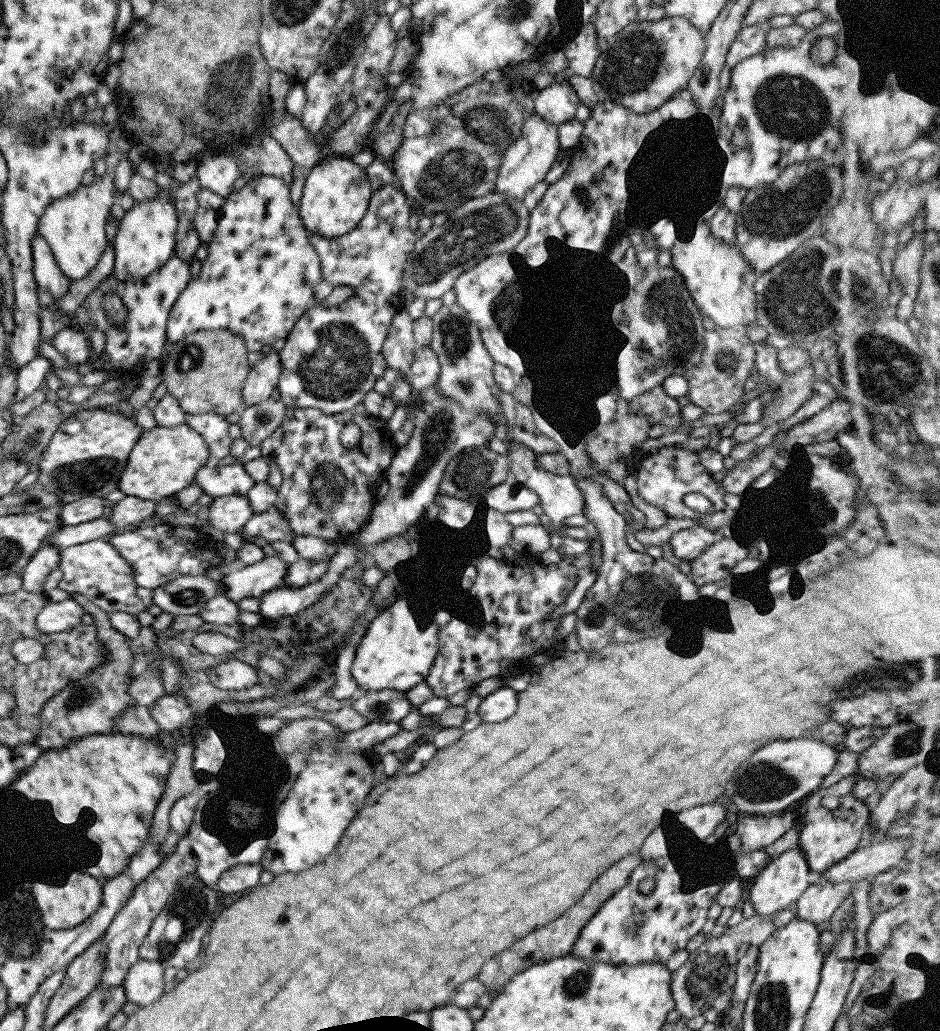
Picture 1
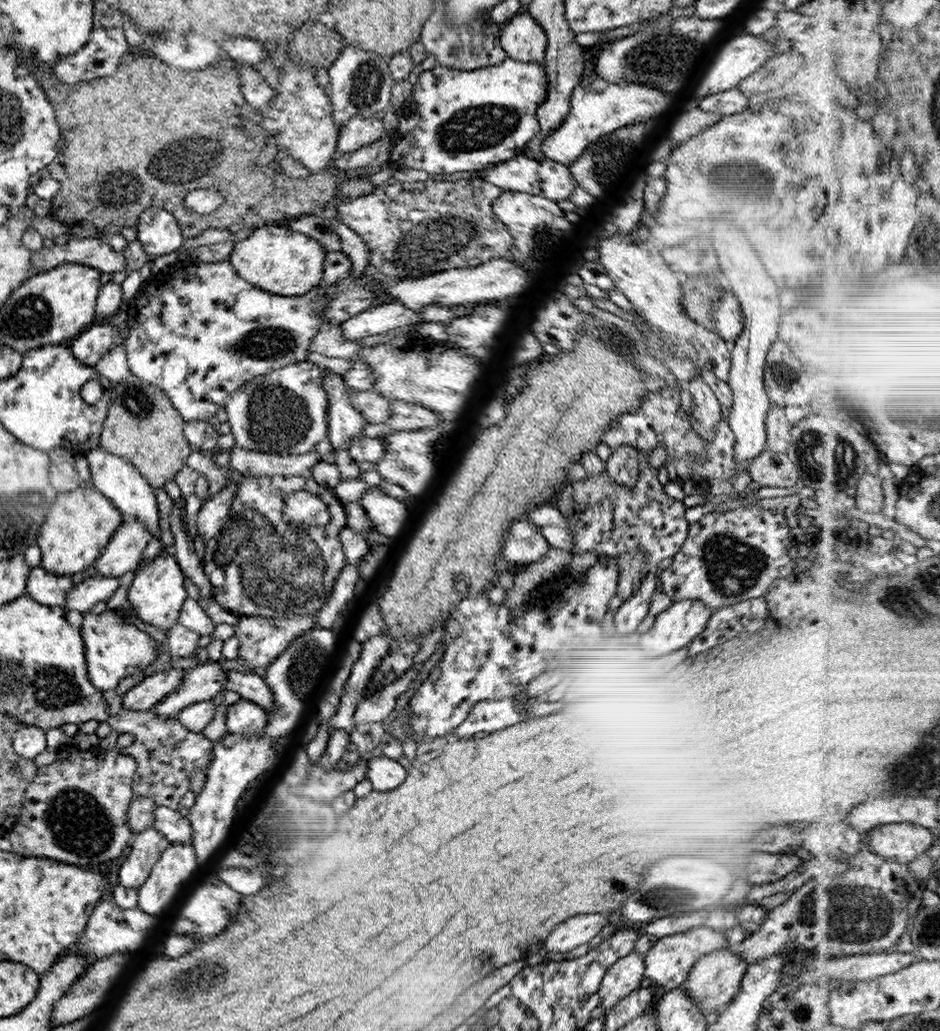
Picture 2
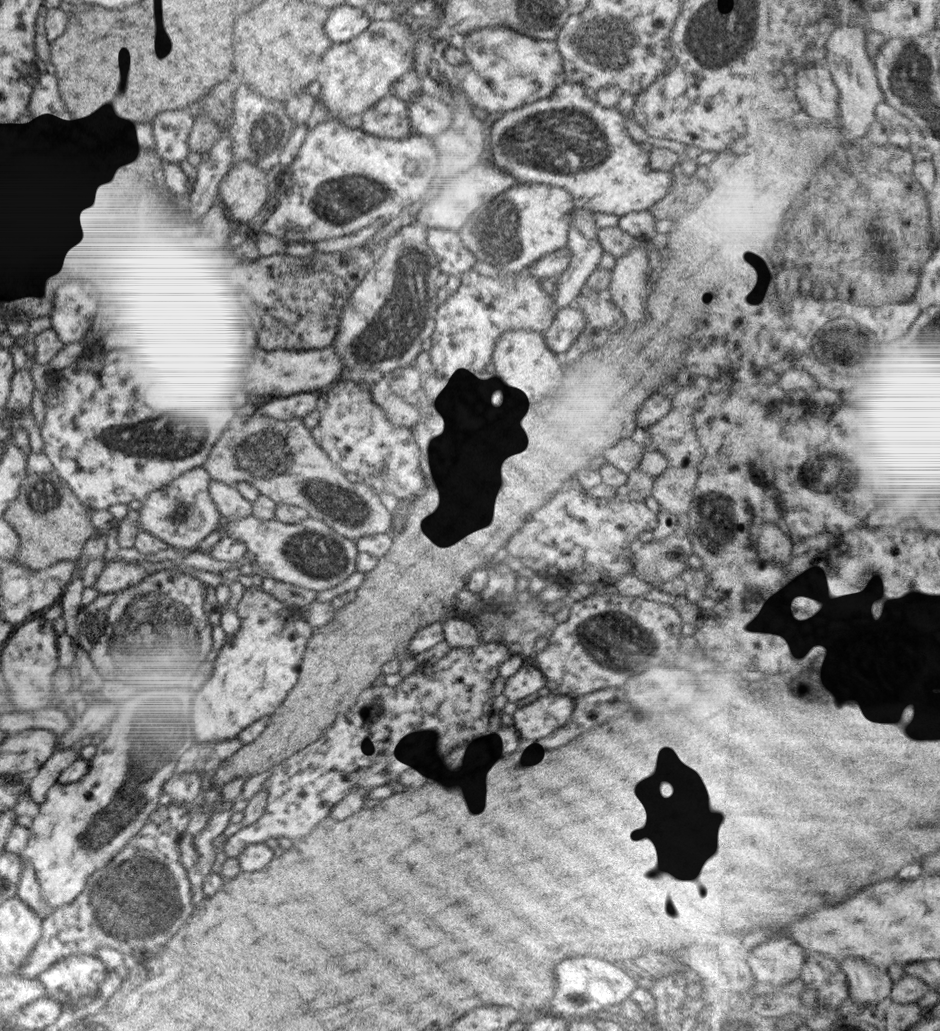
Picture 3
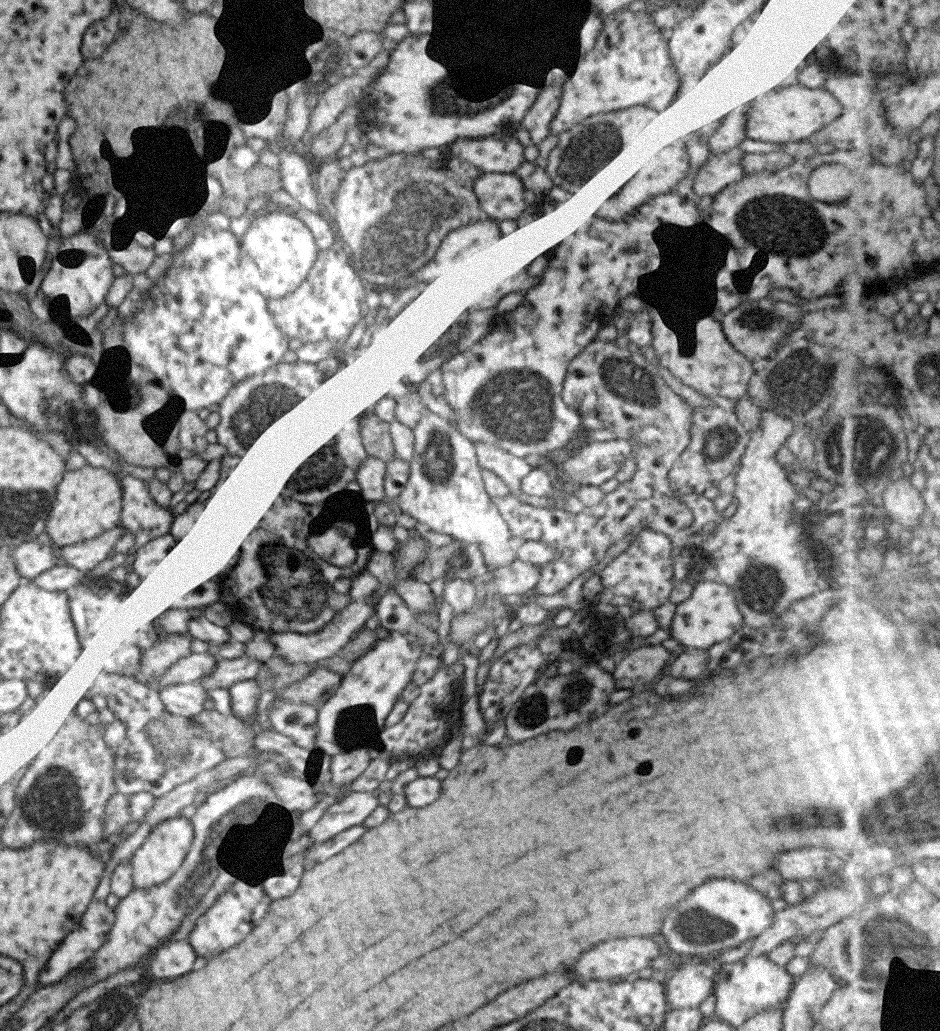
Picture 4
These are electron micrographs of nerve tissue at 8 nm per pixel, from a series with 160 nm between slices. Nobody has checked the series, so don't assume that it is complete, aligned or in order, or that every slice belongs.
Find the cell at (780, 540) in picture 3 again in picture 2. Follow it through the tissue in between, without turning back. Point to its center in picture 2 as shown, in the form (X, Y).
(869, 497)

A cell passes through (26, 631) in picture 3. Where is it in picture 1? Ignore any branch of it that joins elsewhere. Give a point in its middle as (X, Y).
(228, 513)

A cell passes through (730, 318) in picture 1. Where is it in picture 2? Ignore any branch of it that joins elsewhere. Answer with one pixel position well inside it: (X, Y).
(640, 276)

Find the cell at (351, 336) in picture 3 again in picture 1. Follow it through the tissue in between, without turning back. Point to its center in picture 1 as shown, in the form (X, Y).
(557, 102)

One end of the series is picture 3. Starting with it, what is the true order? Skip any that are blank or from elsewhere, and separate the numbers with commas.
3, 2, 4, 1

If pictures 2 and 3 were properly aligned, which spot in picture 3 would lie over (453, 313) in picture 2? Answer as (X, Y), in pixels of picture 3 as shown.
(321, 401)

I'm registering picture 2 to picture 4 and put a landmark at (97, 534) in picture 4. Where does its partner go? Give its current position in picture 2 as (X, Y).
(103, 550)

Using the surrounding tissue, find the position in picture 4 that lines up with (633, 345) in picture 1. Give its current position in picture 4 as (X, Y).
(625, 430)

